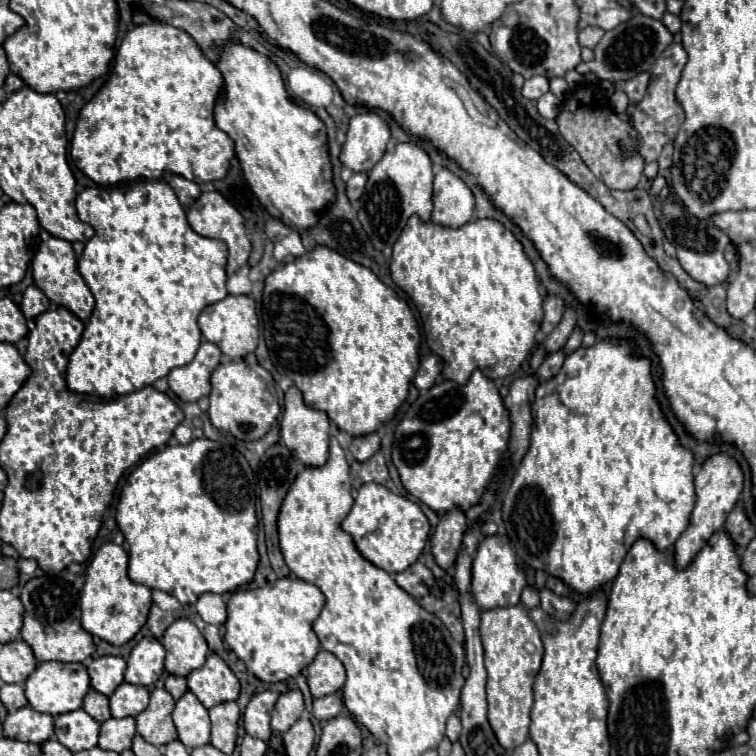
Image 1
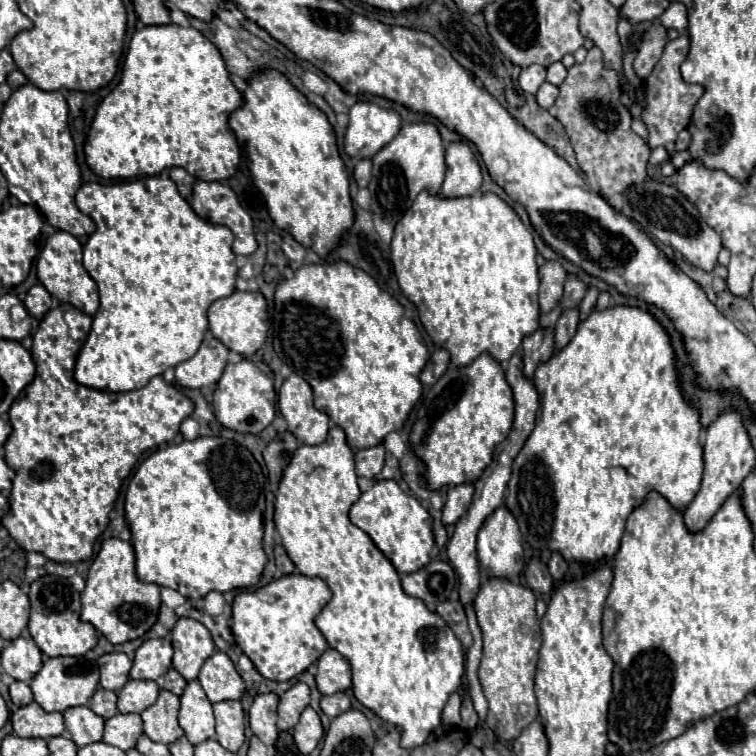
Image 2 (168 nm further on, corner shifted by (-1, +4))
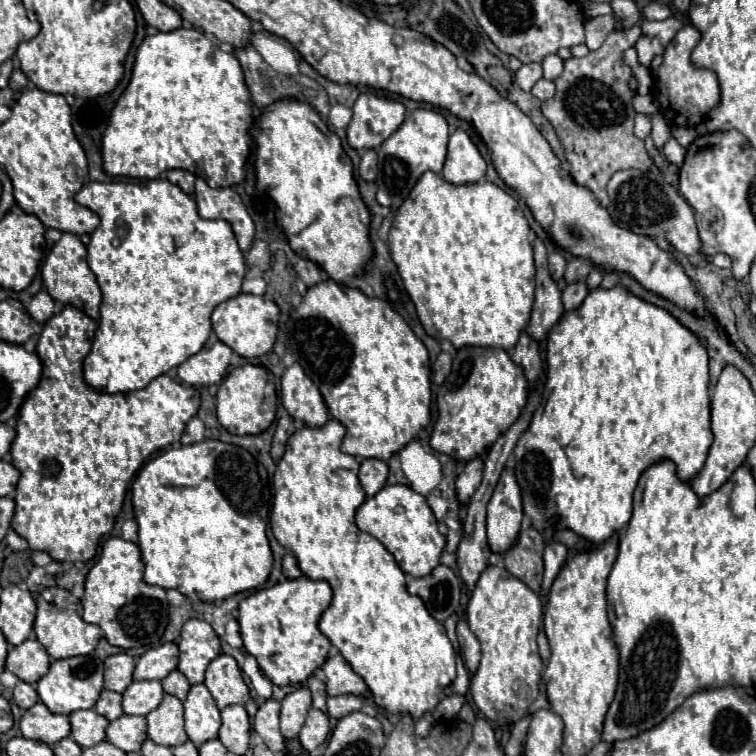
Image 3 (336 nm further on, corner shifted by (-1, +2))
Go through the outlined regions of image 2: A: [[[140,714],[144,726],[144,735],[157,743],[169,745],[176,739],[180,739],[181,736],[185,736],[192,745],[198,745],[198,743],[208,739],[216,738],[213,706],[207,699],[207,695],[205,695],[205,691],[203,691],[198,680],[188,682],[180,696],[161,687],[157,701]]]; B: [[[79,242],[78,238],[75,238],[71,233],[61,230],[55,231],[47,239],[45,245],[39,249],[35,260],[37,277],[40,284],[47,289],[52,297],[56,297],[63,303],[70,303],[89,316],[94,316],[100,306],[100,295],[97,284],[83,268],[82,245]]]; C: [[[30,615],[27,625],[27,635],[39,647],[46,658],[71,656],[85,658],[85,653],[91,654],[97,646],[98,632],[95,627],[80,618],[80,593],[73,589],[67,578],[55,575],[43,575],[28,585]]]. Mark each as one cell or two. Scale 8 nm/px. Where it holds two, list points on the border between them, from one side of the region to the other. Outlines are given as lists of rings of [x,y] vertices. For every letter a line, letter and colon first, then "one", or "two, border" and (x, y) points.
A: two, border (180, 696), (177, 722), (184, 735)
B: one
C: one

